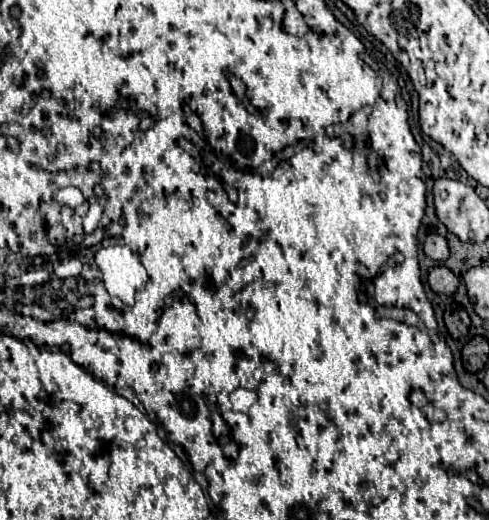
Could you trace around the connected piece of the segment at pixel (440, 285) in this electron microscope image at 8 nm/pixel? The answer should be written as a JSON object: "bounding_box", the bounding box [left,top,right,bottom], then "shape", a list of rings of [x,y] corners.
{"bounding_box":[428,266,458,296],"shape":[[[434,266],[428,274],[428,284],[436,294],[452,296],[458,290],[458,278],[446,266]]]}

